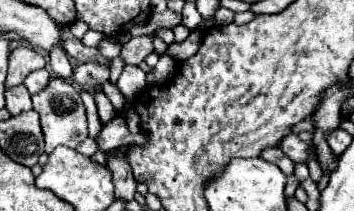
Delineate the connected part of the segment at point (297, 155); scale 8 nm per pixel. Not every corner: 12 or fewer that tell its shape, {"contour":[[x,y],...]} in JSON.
{"contour":[[292,133],[282,139],[282,149],[294,163],[308,163],[316,145]]}

